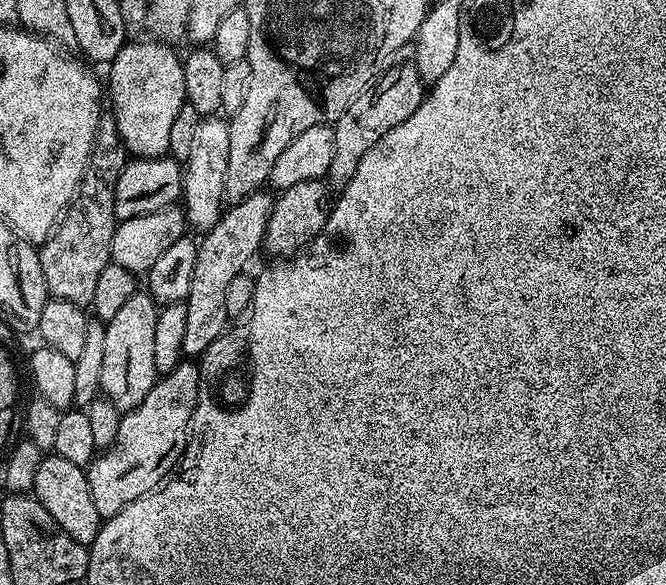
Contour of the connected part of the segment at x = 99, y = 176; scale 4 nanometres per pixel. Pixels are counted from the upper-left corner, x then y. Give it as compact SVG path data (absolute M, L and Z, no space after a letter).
M101 111L94 146L65 201L64 213L36 244L45 297L57 304L72 307L81 314L95 305L102 266L113 259L112 243L118 221L112 216L112 191L114 178L118 178L118 170L126 162L124 149L116 129L116 119L112 117L111 111Z

